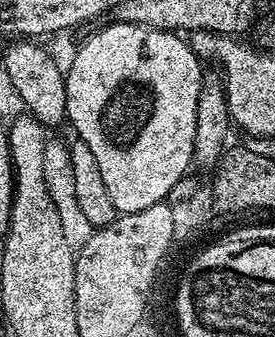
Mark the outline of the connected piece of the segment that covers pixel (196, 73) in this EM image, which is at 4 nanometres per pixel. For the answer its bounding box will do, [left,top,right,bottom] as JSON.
[65,20,204,214]

